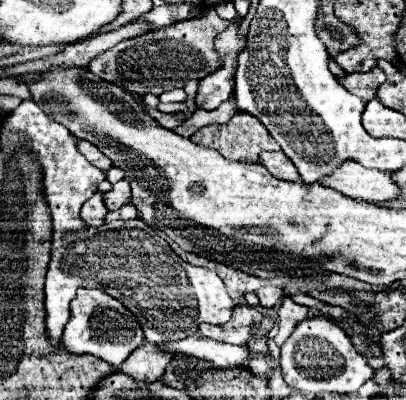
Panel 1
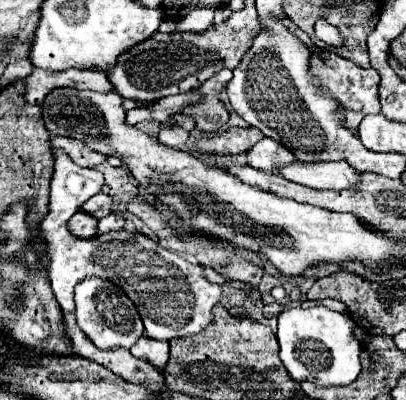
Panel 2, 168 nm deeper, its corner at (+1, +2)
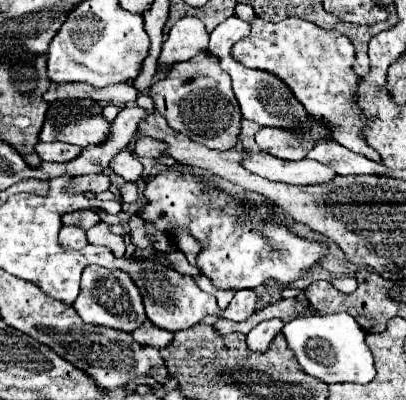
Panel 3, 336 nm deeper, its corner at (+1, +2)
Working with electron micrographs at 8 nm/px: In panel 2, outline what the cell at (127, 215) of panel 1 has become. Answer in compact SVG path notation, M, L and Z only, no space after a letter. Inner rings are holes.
M111 212L109 216L105 216L103 220L99 220L99 234L105 232L113 232L113 230L121 230L125 226L125 218L121 214Z

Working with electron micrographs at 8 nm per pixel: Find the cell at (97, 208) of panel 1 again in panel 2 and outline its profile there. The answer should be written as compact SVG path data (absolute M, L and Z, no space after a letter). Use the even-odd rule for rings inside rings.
M75 212L75 216L71 216L69 220L69 230L75 232L77 238L91 238L97 234L97 218L91 216L89 212Z

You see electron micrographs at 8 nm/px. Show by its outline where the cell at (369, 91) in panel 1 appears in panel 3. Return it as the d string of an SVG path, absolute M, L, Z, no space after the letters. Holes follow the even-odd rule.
M255 18L251 24L251 36L233 46L233 56L247 68L257 68L283 80L311 116L333 128L333 140L355 154L381 162L381 156L361 138L367 118L355 106L355 88L359 76L355 76L351 70L355 52L345 34L337 30L323 30L301 18L285 18L279 24Z

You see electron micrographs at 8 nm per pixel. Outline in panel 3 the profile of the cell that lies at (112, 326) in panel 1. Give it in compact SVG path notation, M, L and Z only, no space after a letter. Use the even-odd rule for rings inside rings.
M87 266L81 276L81 292L77 300L73 302L73 308L85 322L93 324L103 324L109 328L117 328L123 332L133 332L143 324L145 308L141 300L139 288L135 288L135 282L131 276L125 276L127 272L123 270L107 270L101 266Z

